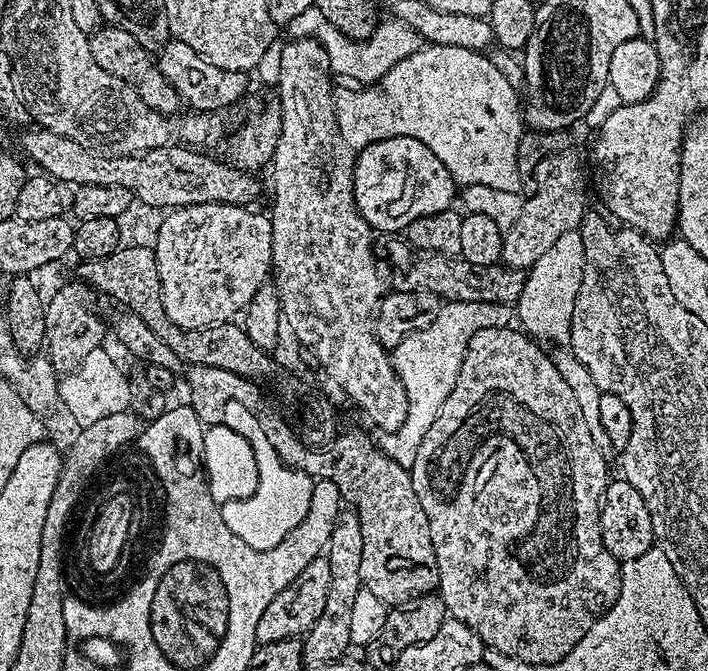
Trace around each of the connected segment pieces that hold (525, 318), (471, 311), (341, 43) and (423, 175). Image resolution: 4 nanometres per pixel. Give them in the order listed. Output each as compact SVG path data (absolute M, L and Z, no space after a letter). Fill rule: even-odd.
M574 231L562 234L562 238L558 238L558 242L554 242L554 246L550 246L550 250L546 250L546 254L542 254L542 258L538 258L538 262L534 262L534 266L527 269L522 294L514 305L514 311L520 315L520 320L524 323L522 325L523 329L541 341L557 340L560 346L567 345L572 335L572 315L574 314L574 306L580 293L580 283L583 277L584 243L580 233Z
M482 302L445 303L430 326L410 333L398 342L396 348L391 349L392 364L408 395L406 422L402 422L397 432L385 432L378 440L384 453L394 458L394 462L411 469L418 458L422 438L426 438L426 430L434 426L434 418L438 418L438 410L442 410L445 395L454 390L468 349L468 338L478 330L493 327L492 312L493 309Z
M313 5L292 18L286 25L286 31L291 35L289 36L291 39L312 39L320 44L326 50L329 68L337 77L355 78L362 86L367 86L375 84L393 66L404 61L422 46L422 38L413 28L395 18L389 21L379 23L370 39L356 40L342 34L336 26L329 22L322 10L318 10L316 5Z
M395 136L359 149L354 170L356 205L377 233L403 233L415 219L438 214L453 207L458 196L456 179L442 158L418 138Z

